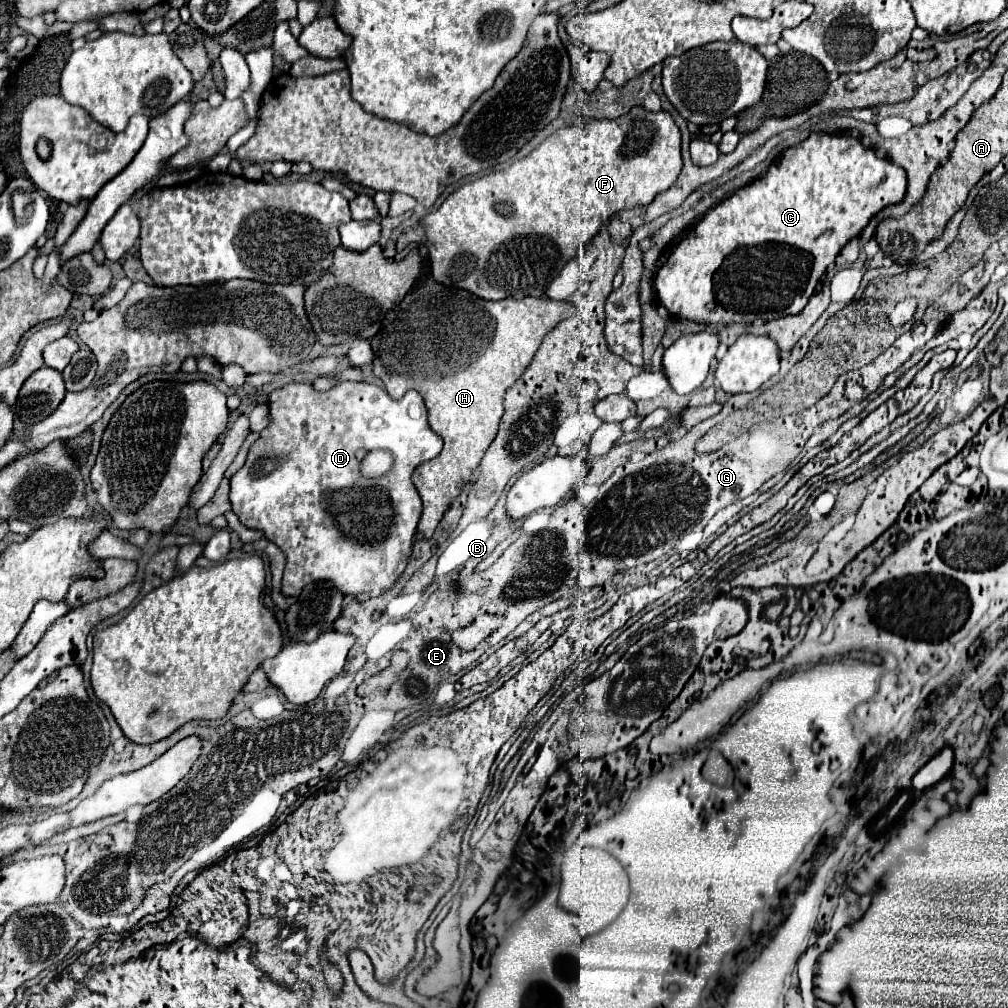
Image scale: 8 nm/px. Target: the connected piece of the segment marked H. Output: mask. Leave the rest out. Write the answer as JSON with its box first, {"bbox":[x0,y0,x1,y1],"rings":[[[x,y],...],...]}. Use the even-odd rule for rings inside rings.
{"bbox":[371,279,577,537],"rings":[[[429,279],[421,287],[409,291],[405,299],[385,315],[381,329],[371,339],[375,355],[373,373],[385,383],[391,397],[403,397],[407,389],[419,391],[429,411],[431,429],[443,437],[443,451],[413,471],[413,483],[423,501],[423,513],[419,519],[419,533],[423,537],[433,535],[443,513],[449,509],[449,503],[459,495],[463,485],[469,483],[471,473],[477,469],[487,447],[495,439],[503,415],[505,389],[523,375],[541,339],[557,323],[575,313],[577,307],[571,301],[551,301],[549,297],[507,297],[501,301],[485,301],[465,289],[445,287],[435,279]]]}

